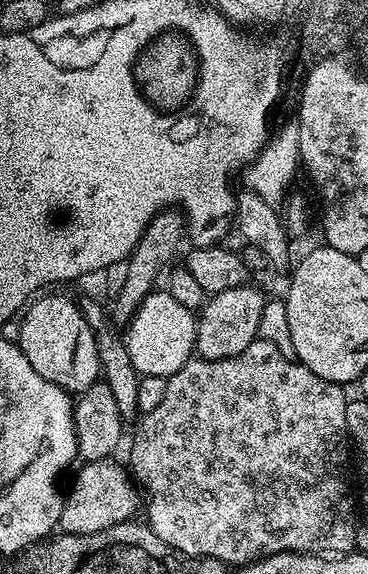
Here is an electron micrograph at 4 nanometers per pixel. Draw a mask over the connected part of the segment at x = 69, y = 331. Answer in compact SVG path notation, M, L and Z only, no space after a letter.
M41 297L31 300L28 308L21 314L22 326L18 329L16 344L28 363L32 363L32 367L37 373L44 375L44 379L56 383L56 387L71 395L85 394L86 389L92 387L100 377L95 331L85 321L77 300Z

